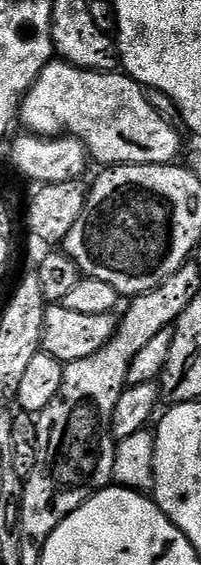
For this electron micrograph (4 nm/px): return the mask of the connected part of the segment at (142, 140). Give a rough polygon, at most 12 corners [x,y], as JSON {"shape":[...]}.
{"shape":[[49,61],[20,106],[99,166],[173,165],[182,141],[125,72]]}

